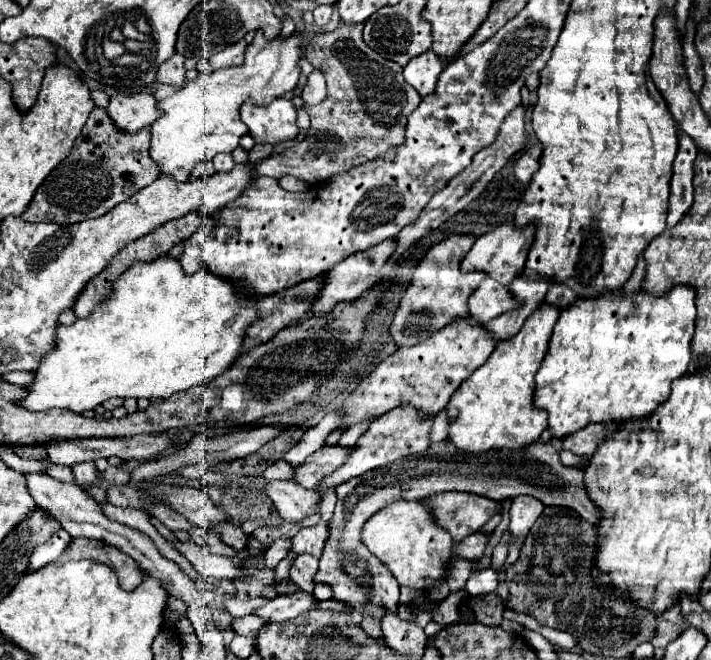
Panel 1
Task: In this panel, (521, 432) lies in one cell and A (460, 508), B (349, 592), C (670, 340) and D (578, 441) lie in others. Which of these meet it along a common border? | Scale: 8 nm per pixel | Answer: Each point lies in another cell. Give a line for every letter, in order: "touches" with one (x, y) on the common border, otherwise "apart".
A: apart
B: touches (487, 451)
C: touches (536, 372)
D: apart

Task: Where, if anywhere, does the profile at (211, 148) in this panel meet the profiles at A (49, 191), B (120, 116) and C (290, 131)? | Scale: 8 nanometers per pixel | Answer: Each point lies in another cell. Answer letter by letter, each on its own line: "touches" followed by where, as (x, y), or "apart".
A: touches (150, 154)
B: touches (158, 116)
C: touches (256, 105)

